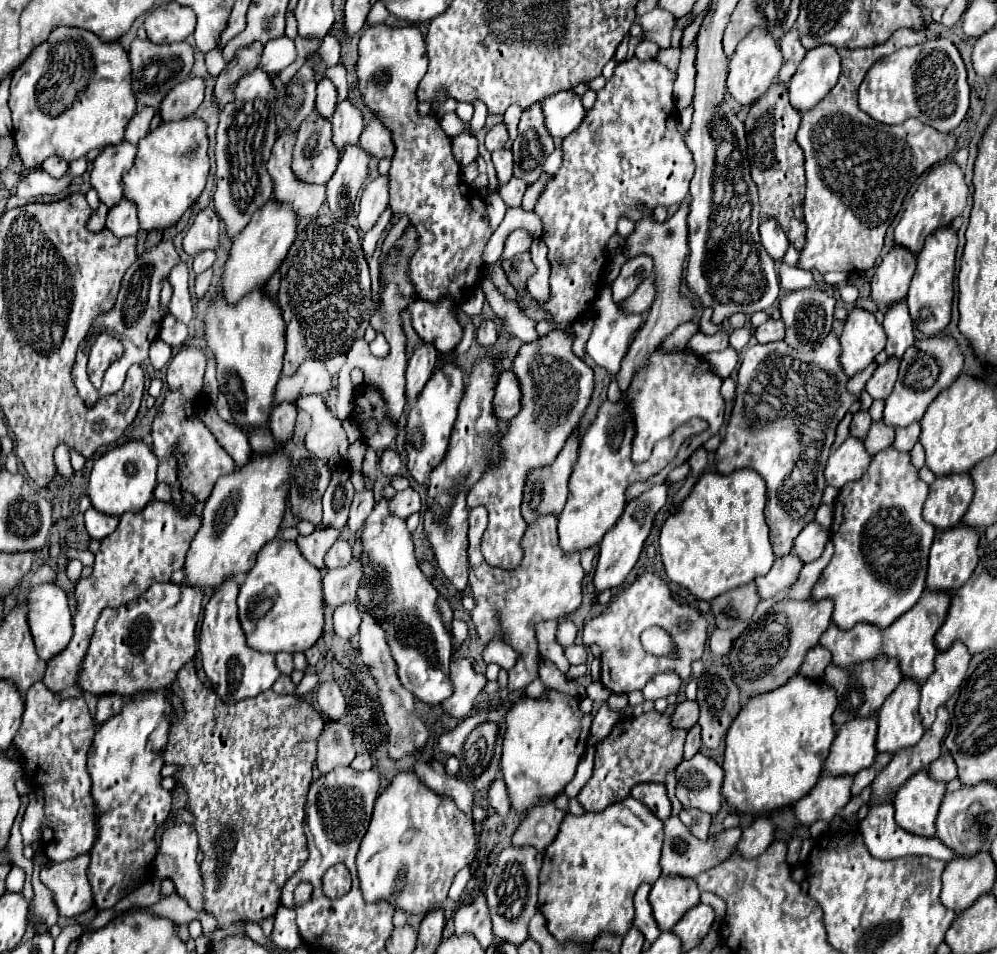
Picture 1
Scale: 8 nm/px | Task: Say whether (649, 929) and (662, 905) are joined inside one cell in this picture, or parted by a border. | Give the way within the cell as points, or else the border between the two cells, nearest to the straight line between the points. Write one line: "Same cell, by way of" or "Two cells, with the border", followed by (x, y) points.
Two cells, with the border (651, 886), (648, 900), (652, 907), (653, 917), (655, 917), (655, 921), (657, 921), (657, 925), (659, 926), (659, 929), (662, 932)

